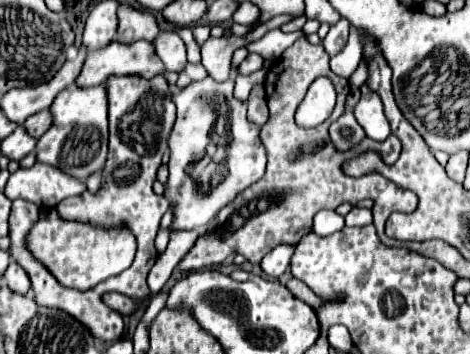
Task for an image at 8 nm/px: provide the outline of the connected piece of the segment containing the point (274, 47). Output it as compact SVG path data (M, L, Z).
M272 29L272 31L268 31L260 41L254 41L254 43L250 43L248 45L248 51L252 53L260 53L264 59L268 59L268 61L276 61L280 55L282 55L282 51L286 49L286 47L290 47L300 35L304 35L304 33L282 33L280 29Z

